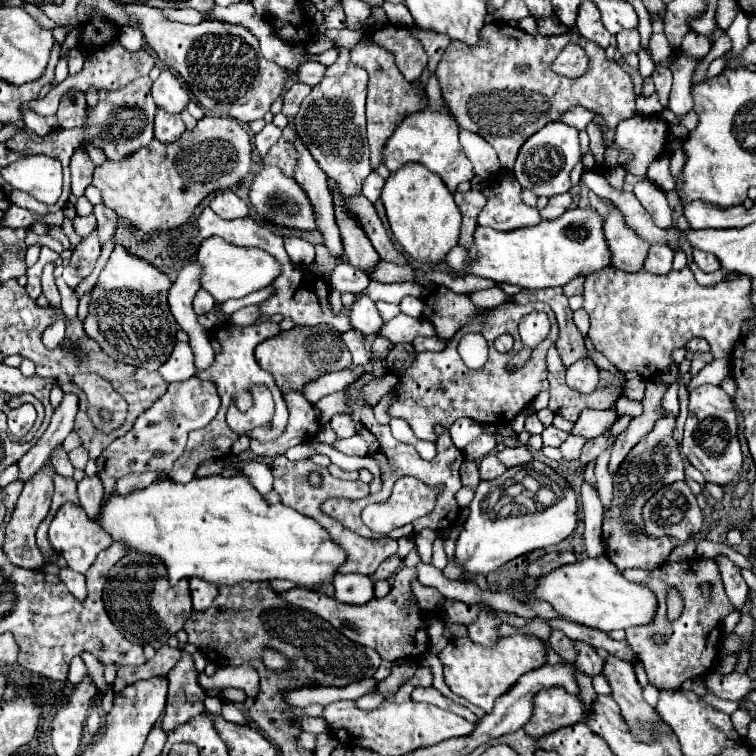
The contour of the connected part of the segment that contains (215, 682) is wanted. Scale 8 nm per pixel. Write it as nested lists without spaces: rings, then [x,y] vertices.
[[[242,664],[242,666],[220,666],[214,676],[207,676],[204,672],[198,674],[198,682],[205,689],[222,689],[222,688],[236,688],[244,690],[250,698],[258,694],[258,684],[260,684],[260,678],[258,678],[258,672],[256,668],[252,668],[250,664]]]

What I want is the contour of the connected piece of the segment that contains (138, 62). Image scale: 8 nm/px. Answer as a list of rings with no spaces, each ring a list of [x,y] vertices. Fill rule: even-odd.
[[[112,40],[112,42],[108,42],[102,50],[98,48],[96,52],[88,54],[82,72],[78,72],[78,74],[74,74],[74,76],[68,76],[68,78],[66,78],[64,82],[60,82],[58,86],[52,86],[52,90],[48,92],[48,96],[46,96],[44,100],[38,98],[38,100],[32,100],[32,104],[24,104],[22,112],[24,112],[26,108],[30,108],[30,110],[34,110],[36,114],[44,114],[44,116],[56,114],[60,98],[62,98],[68,90],[76,90],[76,88],[78,88],[78,90],[84,92],[84,94],[86,94],[90,88],[96,88],[96,90],[118,90],[118,88],[130,84],[132,80],[136,80],[136,78],[148,74],[152,68],[154,68],[154,60],[152,60],[152,56],[150,56],[146,50],[140,50],[140,52],[136,52],[136,54],[132,54],[132,52],[124,50],[118,40]]]

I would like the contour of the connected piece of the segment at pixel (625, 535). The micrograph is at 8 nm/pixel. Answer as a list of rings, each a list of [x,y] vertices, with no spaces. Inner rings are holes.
[[[666,414],[656,420],[654,428],[632,448],[632,452],[626,456],[624,464],[614,476],[614,504],[612,510],[604,512],[604,524],[602,524],[602,540],[606,544],[606,556],[616,564],[620,572],[626,568],[658,568],[666,562],[670,552],[674,550],[674,542],[668,538],[662,540],[648,540],[640,532],[642,528],[642,506],[646,500],[656,494],[660,488],[684,480],[684,460],[678,452],[678,442],[674,438],[676,428],[676,416]],[[616,490],[620,492],[620,498],[616,496]]]

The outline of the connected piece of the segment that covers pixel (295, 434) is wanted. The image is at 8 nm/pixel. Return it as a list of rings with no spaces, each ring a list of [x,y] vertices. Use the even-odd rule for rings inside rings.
[[[300,392],[288,394],[288,412],[290,412],[290,418],[288,418],[284,434],[280,434],[276,440],[270,440],[270,442],[252,440],[250,450],[254,454],[274,458],[274,456],[284,454],[292,446],[304,444],[308,440],[308,432],[310,432],[312,424],[314,424],[314,436],[316,436],[316,432],[318,432],[316,412],[314,412],[312,404],[304,396],[300,396]]]

